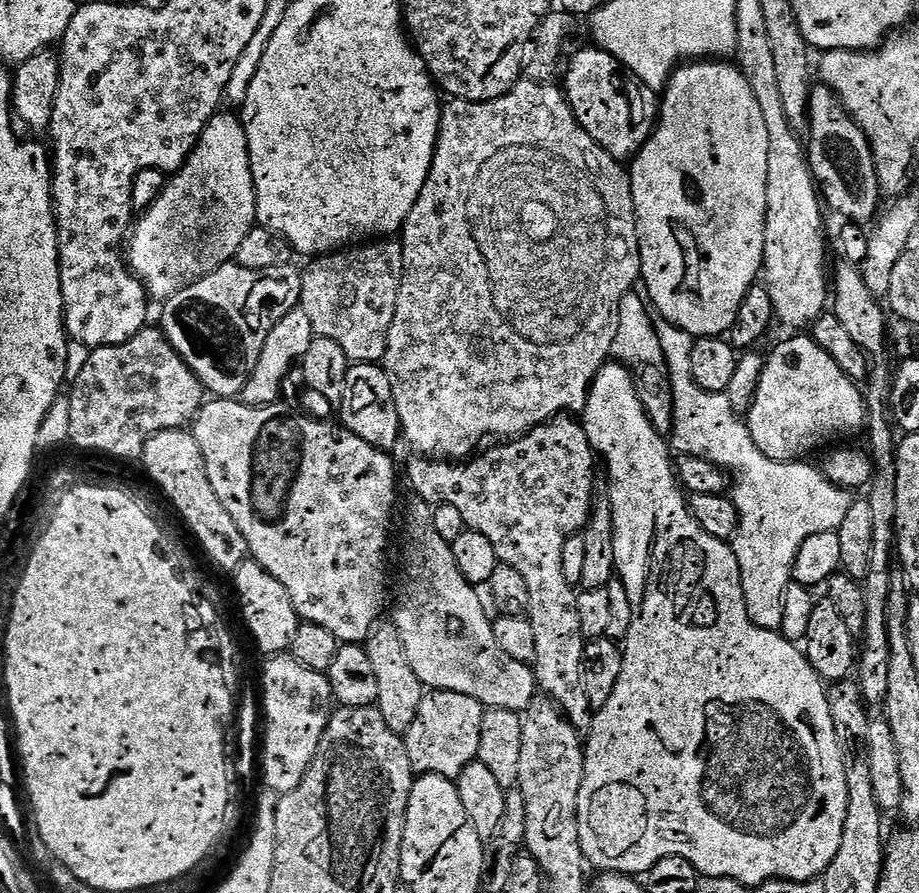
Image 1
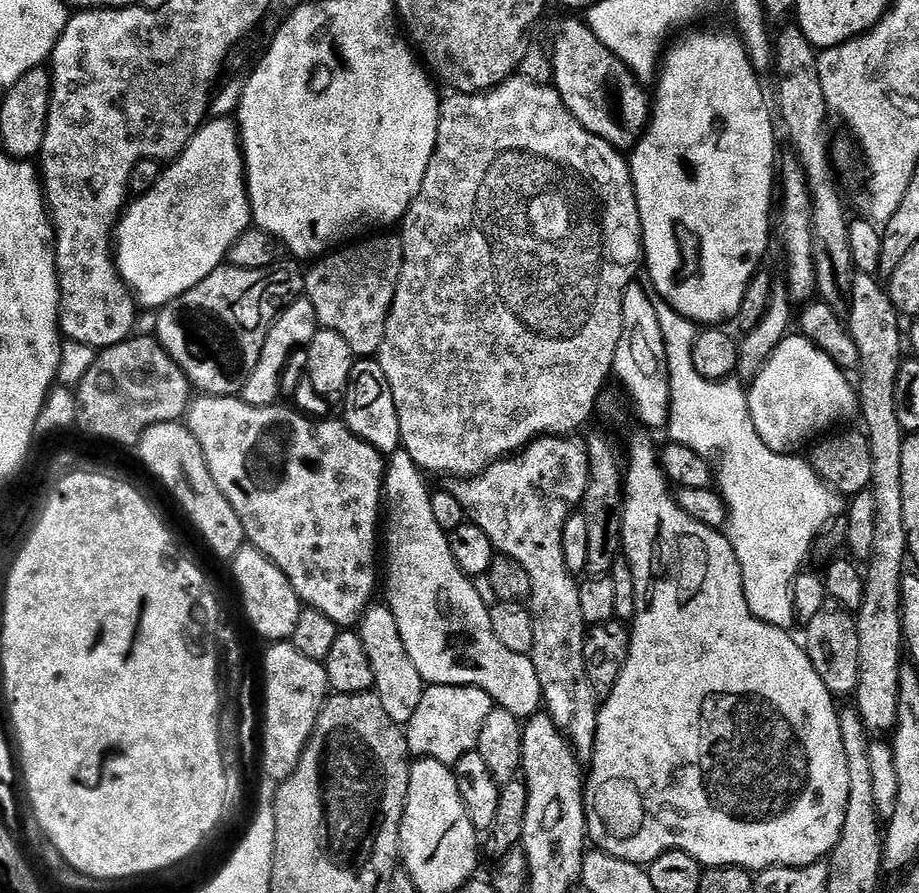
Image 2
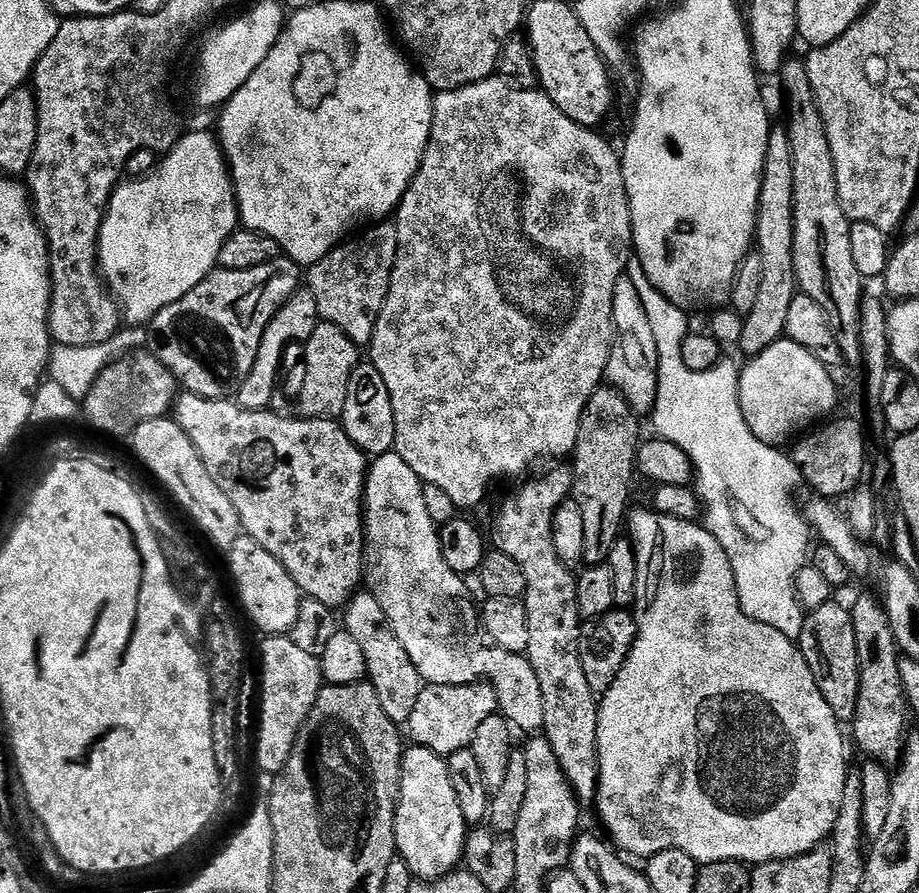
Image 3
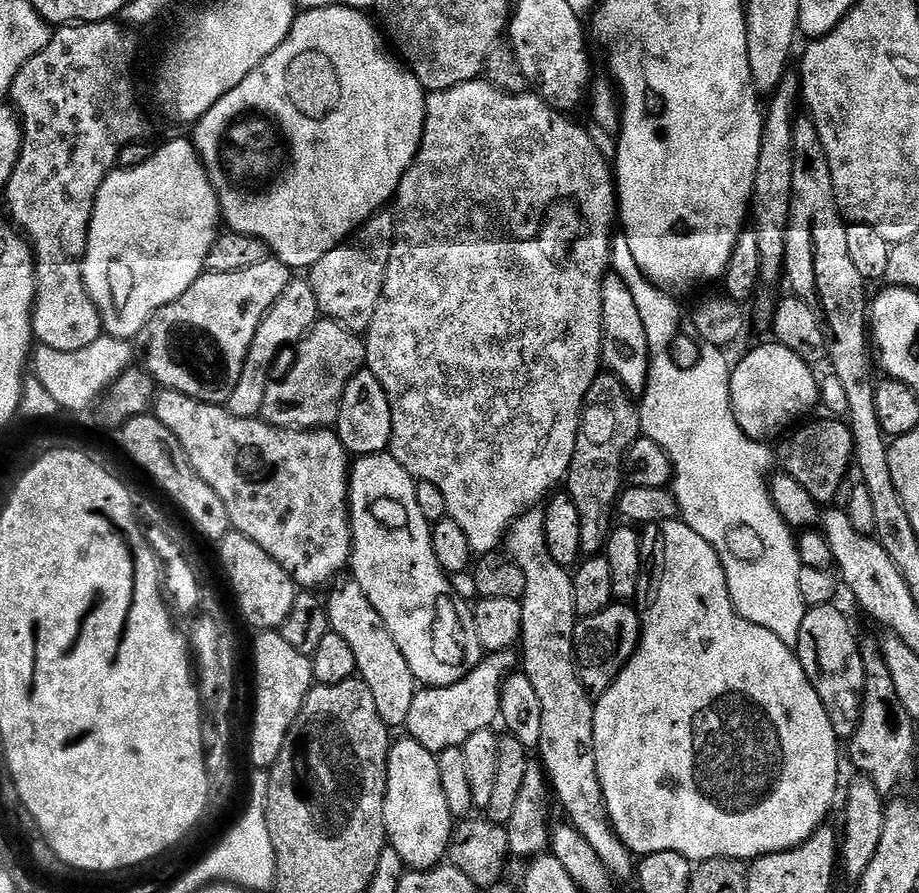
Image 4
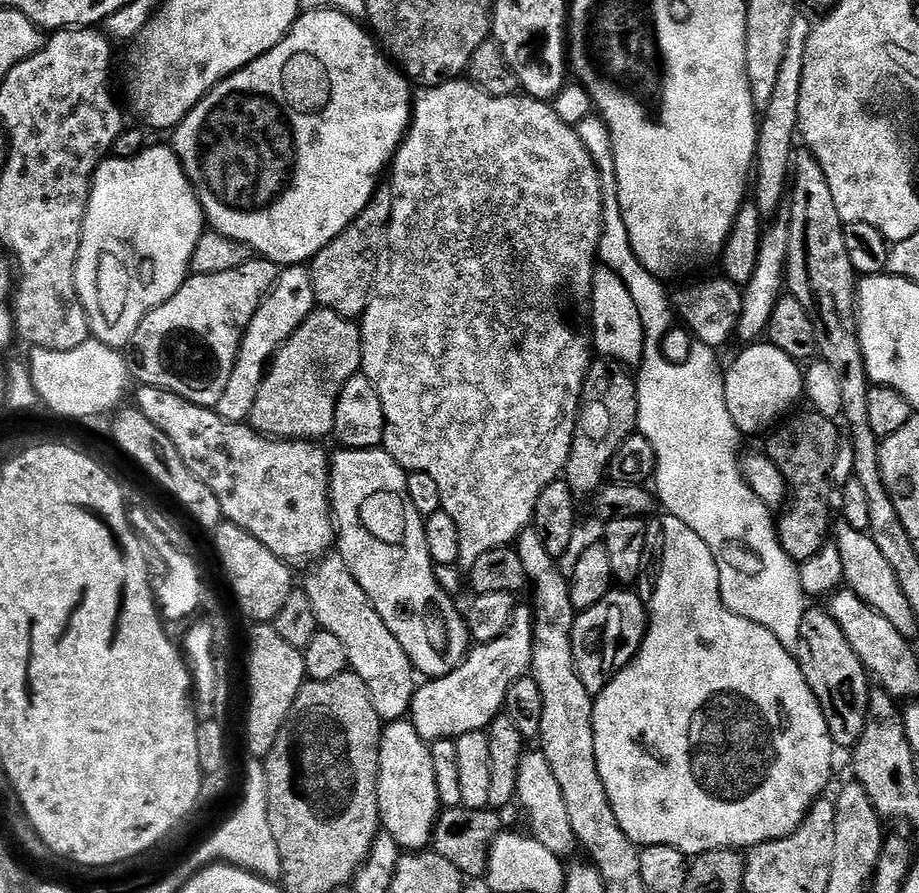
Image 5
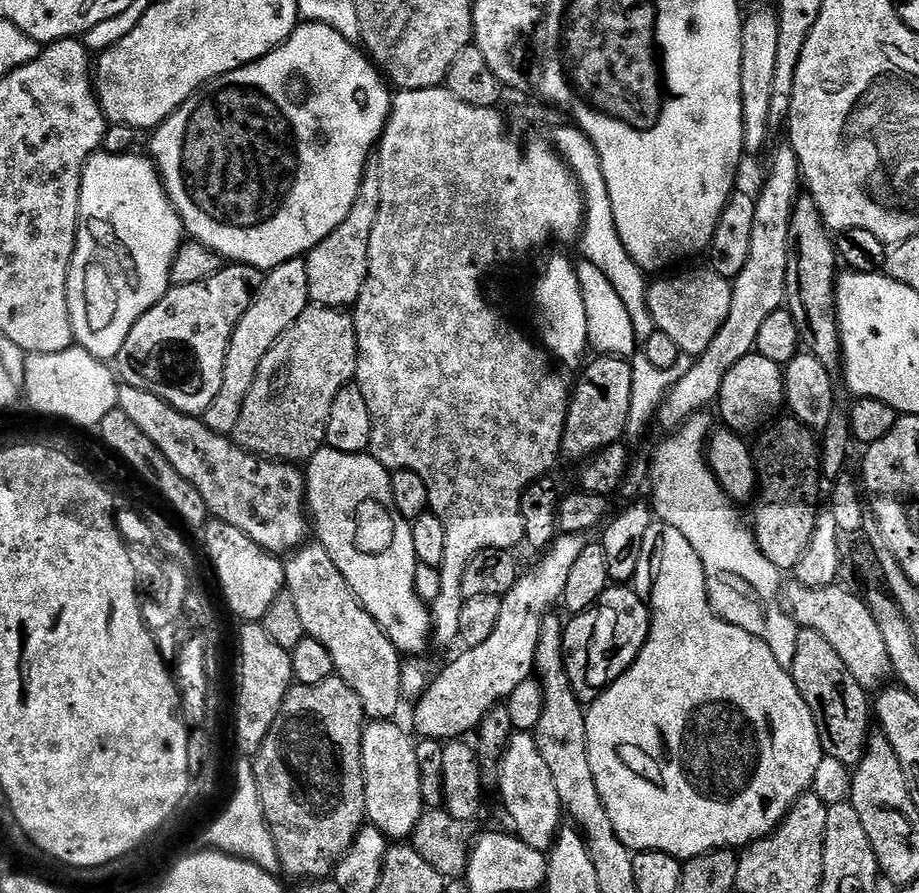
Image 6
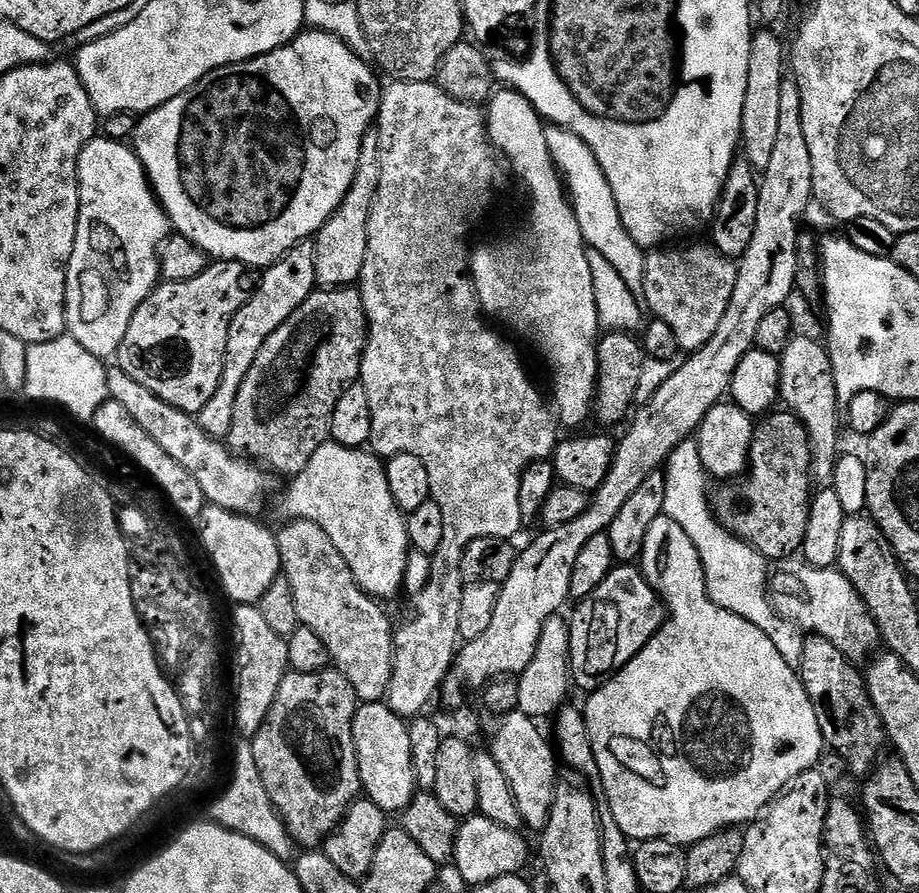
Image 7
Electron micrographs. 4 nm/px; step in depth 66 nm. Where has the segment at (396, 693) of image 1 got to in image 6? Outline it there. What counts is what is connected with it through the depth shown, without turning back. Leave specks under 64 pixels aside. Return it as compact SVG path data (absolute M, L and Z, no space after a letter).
M305 543L289 556L292 557L287 557L284 566L284 582L298 605L305 633L321 640L330 650L336 672L359 694L369 717L395 717L403 697L400 649L354 594L323 544Z

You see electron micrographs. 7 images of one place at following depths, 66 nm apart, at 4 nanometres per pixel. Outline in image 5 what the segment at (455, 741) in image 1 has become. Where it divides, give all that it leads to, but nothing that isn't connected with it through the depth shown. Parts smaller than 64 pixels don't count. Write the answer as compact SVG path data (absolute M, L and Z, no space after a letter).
M517 607L506 632L488 644L477 643L453 672L428 678L412 695L410 722L425 742L455 740L462 734L485 731L505 711L512 685L529 675L534 650L531 607Z

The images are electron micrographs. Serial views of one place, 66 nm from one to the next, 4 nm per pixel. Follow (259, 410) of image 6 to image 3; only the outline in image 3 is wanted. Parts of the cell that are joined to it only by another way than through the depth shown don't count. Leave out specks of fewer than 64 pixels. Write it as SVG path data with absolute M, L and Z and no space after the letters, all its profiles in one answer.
M322 322L306 342L304 381L300 384L300 412L304 418L336 418L346 406L350 378L362 363L361 349L338 326Z

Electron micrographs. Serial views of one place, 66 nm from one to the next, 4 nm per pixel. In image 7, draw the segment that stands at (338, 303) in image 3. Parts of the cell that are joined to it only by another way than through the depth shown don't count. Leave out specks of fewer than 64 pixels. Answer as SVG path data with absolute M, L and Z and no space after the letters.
M369 131L360 148L360 165L354 182L342 198L338 210L328 219L314 237L316 249L316 283L325 289L352 286L359 281L368 249L368 223L380 181L380 134Z

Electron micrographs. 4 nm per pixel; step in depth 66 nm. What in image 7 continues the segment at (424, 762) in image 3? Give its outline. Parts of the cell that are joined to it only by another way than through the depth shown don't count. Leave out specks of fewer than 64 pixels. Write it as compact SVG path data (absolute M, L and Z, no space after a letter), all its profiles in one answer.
M384 702L361 703L354 714L352 737L356 743L356 761L360 763L360 783L386 814L403 813L418 792L408 731L405 717Z

